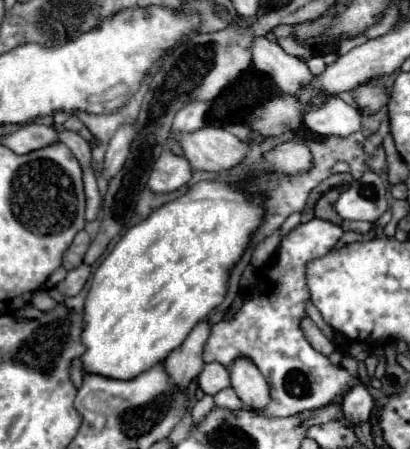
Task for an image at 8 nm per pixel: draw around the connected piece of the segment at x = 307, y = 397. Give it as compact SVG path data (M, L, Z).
M312 218L310 222L292 228L282 238L276 262L272 264L272 268L268 272L268 274L272 274L268 284L264 284L264 286L268 286L268 290L264 294L248 296L230 322L218 322L216 326L212 326L212 334L204 344L204 362L220 362L222 366L232 366L232 362L236 358L250 358L258 366L262 376L270 382L270 394L272 394L270 404L262 410L262 414L266 414L266 416L286 418L286 416L294 416L298 412L328 406L344 388L352 388L356 384L354 378L342 366L334 366L326 356L316 352L308 344L308 340L304 338L304 332L300 328L300 322L306 314L306 302L310 300L310 290L306 286L306 264L310 260L316 260L316 258L322 258L324 254L328 254L338 244L342 234L344 234L344 230L340 226L326 222L326 220L318 220L318 218Z

